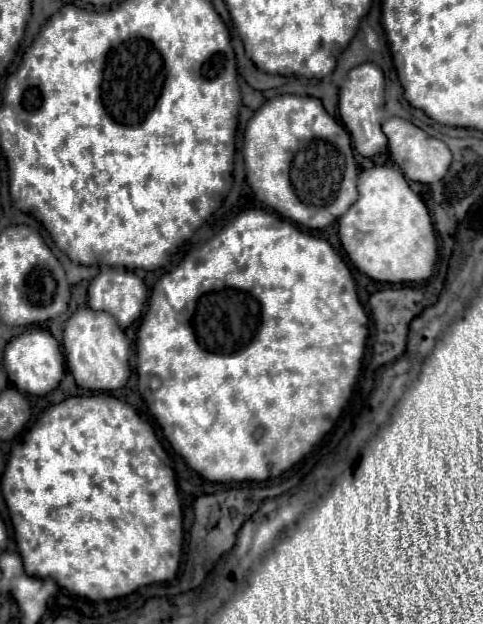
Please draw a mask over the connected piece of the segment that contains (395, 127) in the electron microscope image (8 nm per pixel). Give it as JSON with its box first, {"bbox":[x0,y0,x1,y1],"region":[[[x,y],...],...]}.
{"bbox":[383,117,451,183],"region":[[[389,117],[383,123],[383,133],[389,139],[389,153],[395,159],[395,163],[403,169],[405,177],[419,183],[437,183],[445,177],[449,165],[451,165],[451,151],[449,147],[435,137],[429,137],[423,129],[415,127],[411,121],[401,117]]]}

